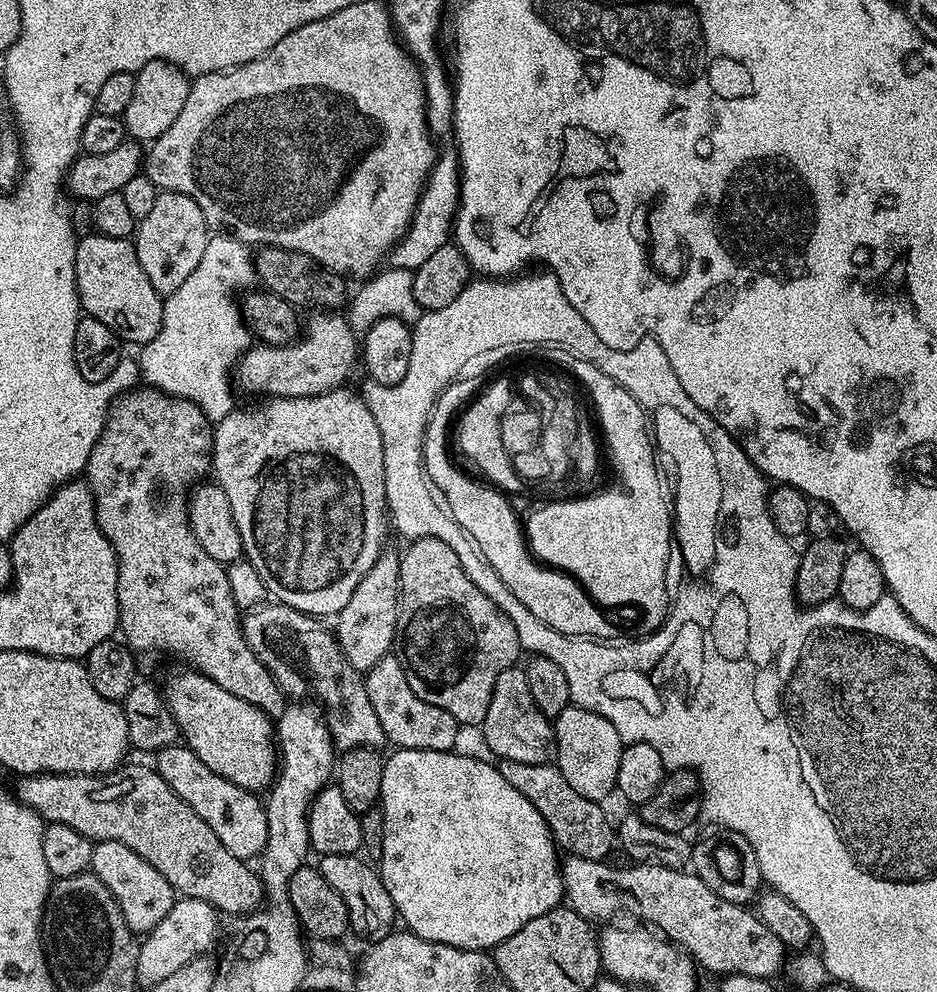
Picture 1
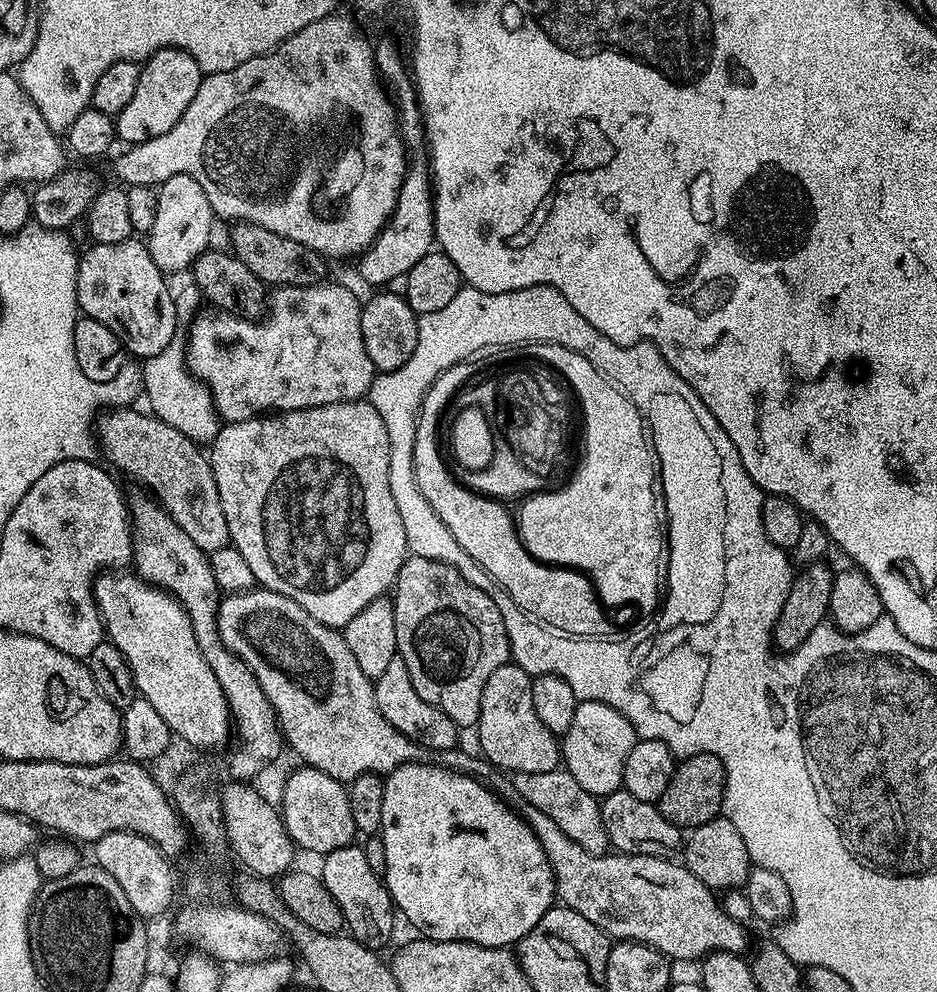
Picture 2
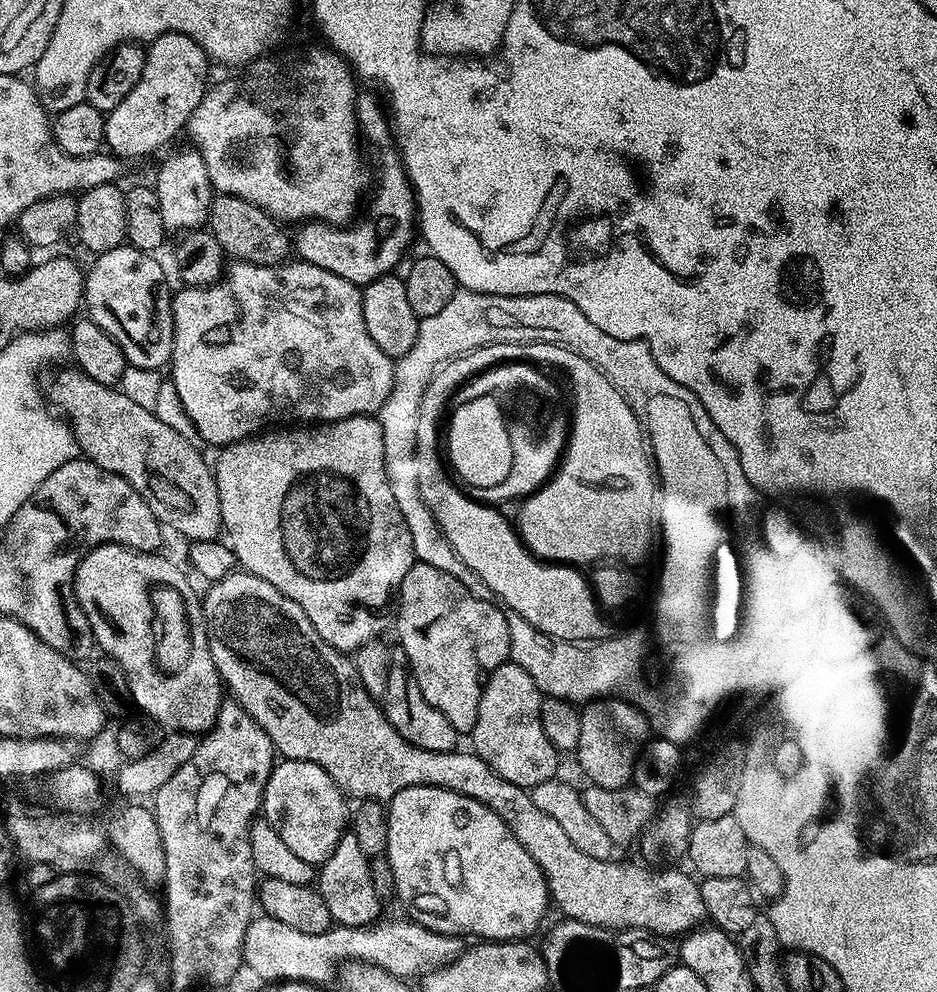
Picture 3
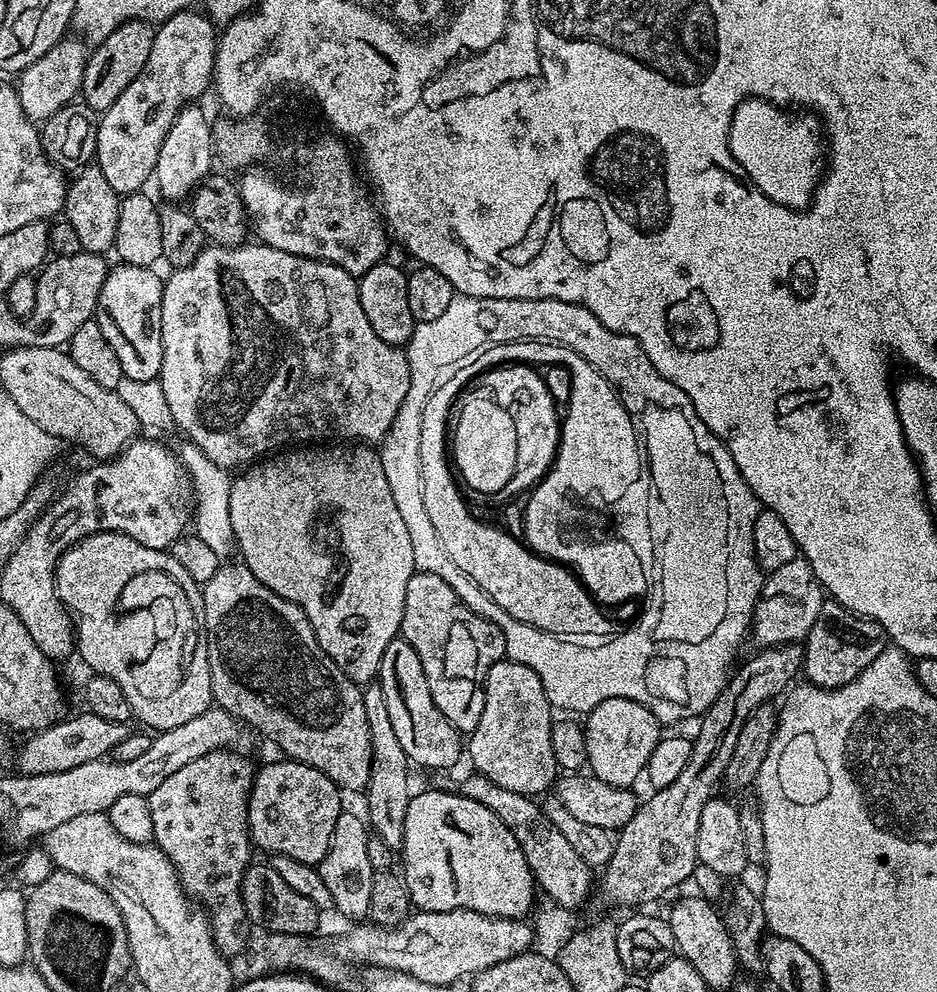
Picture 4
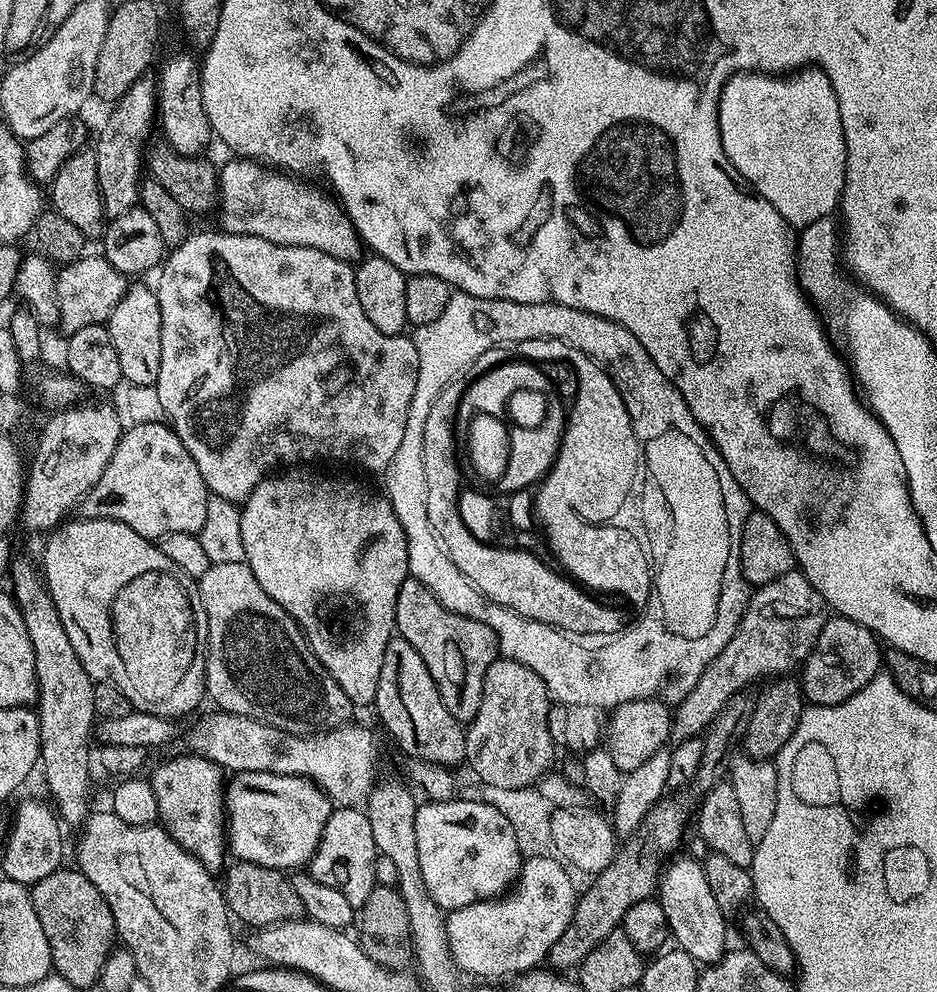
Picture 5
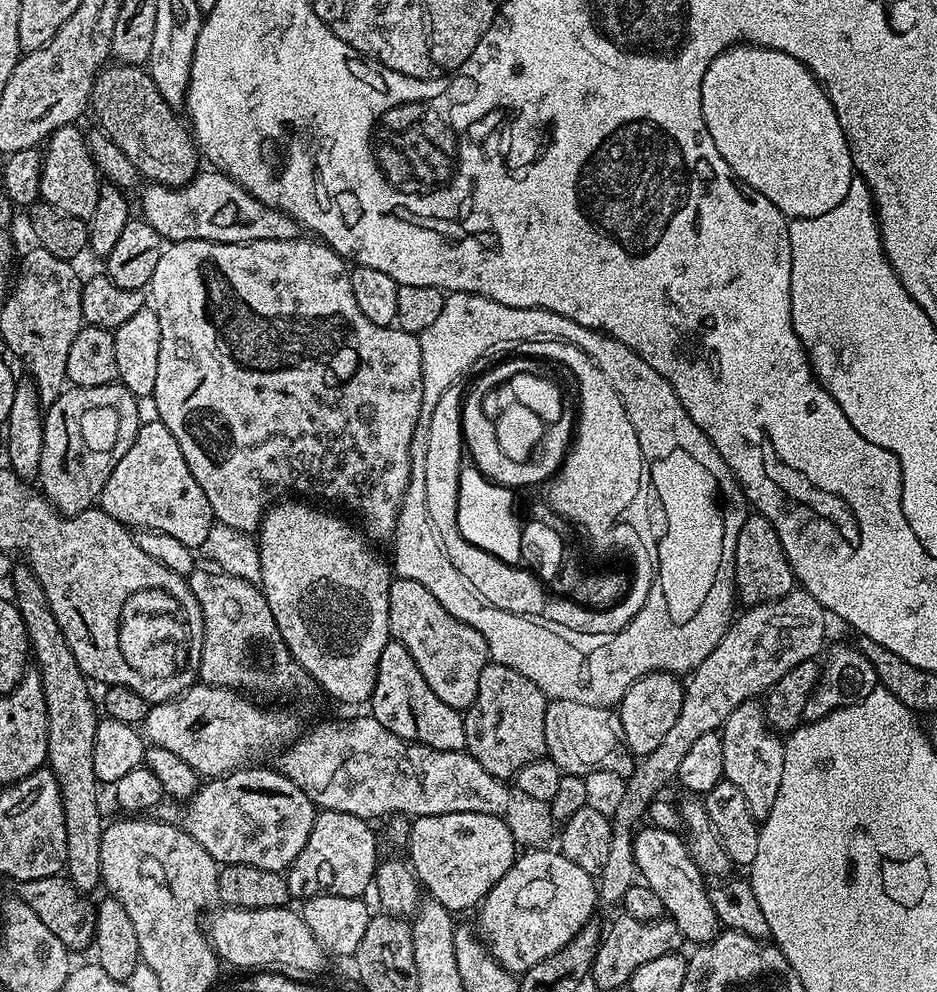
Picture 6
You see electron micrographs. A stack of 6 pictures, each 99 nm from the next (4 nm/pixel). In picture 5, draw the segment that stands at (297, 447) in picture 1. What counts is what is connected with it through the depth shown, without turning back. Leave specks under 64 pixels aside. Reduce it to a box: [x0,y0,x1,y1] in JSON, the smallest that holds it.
[240,470,409,706]

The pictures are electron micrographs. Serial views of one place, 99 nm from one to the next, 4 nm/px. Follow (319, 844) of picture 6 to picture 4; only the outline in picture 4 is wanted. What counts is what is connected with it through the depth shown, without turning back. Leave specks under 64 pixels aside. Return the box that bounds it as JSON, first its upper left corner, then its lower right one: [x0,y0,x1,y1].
[318,810,373,922]

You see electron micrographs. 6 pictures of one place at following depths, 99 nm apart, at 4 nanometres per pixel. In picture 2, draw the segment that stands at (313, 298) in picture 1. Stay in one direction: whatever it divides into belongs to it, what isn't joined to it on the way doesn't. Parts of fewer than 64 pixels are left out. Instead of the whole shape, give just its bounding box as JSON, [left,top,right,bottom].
[230,222,329,288]

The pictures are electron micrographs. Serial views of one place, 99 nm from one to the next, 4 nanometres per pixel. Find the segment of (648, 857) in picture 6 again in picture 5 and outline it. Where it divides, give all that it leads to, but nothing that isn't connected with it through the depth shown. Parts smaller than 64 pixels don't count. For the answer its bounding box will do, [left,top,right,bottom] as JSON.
[658,859,728,965]

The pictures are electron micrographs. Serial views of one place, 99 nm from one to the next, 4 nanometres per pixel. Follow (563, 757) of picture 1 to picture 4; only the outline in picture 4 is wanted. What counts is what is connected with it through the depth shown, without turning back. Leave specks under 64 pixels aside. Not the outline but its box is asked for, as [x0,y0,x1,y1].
[583,698,662,788]

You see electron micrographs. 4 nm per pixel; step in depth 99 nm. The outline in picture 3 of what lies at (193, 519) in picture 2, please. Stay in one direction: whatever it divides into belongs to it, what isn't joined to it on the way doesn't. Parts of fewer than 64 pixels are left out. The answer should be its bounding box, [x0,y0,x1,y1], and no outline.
[46,367,222,541]

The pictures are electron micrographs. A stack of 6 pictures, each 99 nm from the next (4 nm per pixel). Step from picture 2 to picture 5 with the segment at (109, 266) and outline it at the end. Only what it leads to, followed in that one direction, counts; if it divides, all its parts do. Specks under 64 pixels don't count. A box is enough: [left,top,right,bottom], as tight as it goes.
[106,282,160,385]

